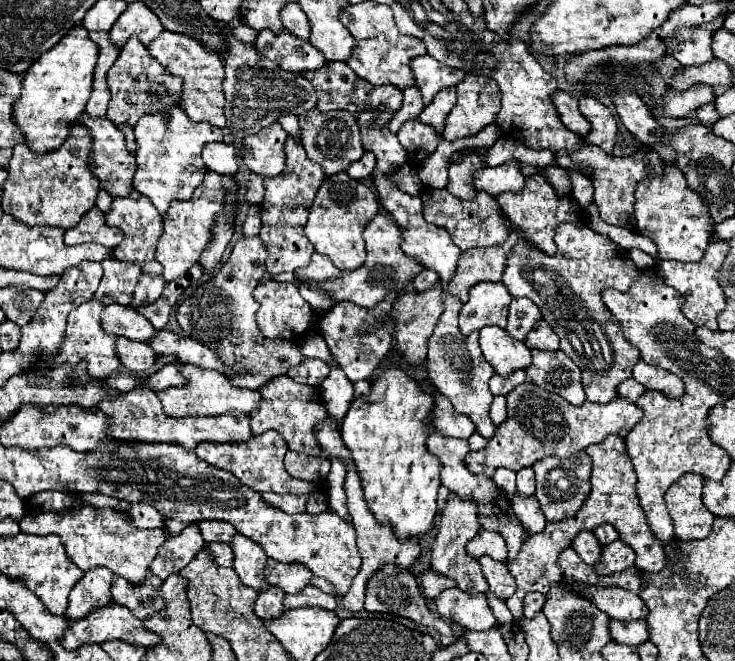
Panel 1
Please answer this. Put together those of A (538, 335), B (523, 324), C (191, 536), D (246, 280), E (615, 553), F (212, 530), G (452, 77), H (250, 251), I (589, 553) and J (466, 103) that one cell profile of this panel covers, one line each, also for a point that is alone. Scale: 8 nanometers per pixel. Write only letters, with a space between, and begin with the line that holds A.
A
B
C
D H
E
F
G
I
J

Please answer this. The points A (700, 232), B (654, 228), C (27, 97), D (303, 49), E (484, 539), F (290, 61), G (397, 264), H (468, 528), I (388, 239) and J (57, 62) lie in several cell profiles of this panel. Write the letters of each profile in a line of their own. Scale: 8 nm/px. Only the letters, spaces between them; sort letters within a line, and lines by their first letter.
A B
C J
D F
E
G I
H

